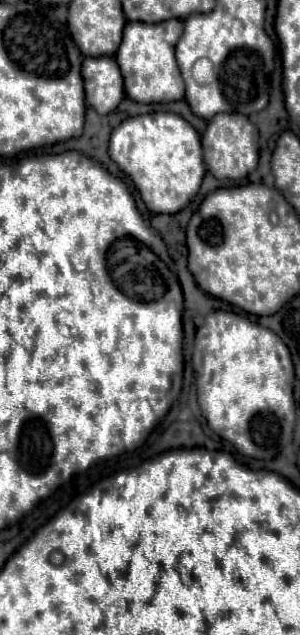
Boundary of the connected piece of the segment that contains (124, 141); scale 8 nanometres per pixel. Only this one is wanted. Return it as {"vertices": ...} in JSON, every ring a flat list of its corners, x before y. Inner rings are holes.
{"vertices":[[152,112,124,120,110,136,110,158,138,188,148,210,176,214,198,194,204,178,200,134,174,112]]}

